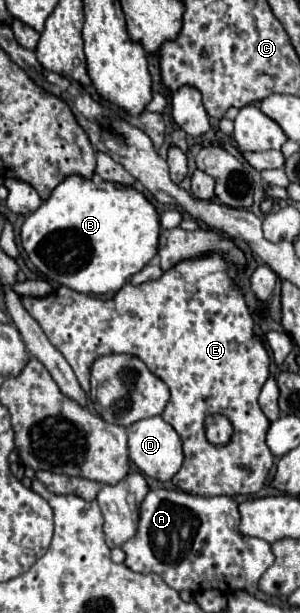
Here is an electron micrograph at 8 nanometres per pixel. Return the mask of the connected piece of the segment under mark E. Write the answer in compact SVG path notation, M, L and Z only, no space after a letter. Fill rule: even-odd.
M207 253L207 255L201 255L199 259L185 259L185 261L177 263L175 267L171 267L169 271L165 271L165 273L163 273L159 279L155 279L155 281L147 281L147 283L137 285L137 287L131 285L131 283L123 285L111 299L99 299L99 297L91 297L91 295L77 293L77 291L73 291L73 289L69 289L69 287L59 287L59 289L55 289L51 295L41 297L41 299L37 299L37 297L23 297L23 305L25 305L25 309L29 311L29 315L41 325L41 329L43 329L45 335L47 335L47 339L49 339L49 341L61 351L61 355L67 359L67 363L71 365L71 369L73 369L73 373L75 373L75 377L77 377L77 381L79 381L79 385L83 387L85 393L89 391L89 369L91 369L91 363L93 363L97 357L109 355L109 353L129 353L129 355L139 357L139 359L149 367L149 371L151 371L153 375L157 375L159 379L163 379L163 381L167 383L167 387L169 387L169 391L171 391L171 399L169 399L169 403L167 403L167 407L165 407L165 411L163 411L161 417L163 417L163 419L177 431L177 435L181 437L181 441L183 441L183 455L185 455L181 469L179 469L179 471L173 475L173 479L171 479L177 489L181 489L181 491L185 491L185 493L191 493L191 495L205 495L205 497L211 497L211 495L251 495L251 493L257 493L257 491L265 485L267 473L269 473L269 469L273 467L273 455L271 455L269 447L265 445L267 427L269 427L271 423L269 423L269 419L263 415L263 411L261 411L261 407L259 407L259 403L257 403L257 397L259 397L259 391L261 391L263 383L265 383L267 377L269 377L271 359L269 359L269 355L267 355L267 349L265 349L261 337L255 333L255 323L253 323L253 317L251 317L251 313L249 313L249 309L247 309L247 303L245 303L245 299L243 299L241 287L239 287L239 285L235 283L235 279L229 275L229 265L225 263L223 255L219 255L219 253ZM217 413L219 413L219 415L225 415L225 417L231 421L231 425L233 425L233 435L231 435L229 443L227 443L227 445L221 445L221 447L209 443L207 437L205 437L205 417L207 417L207 415L217 415Z

